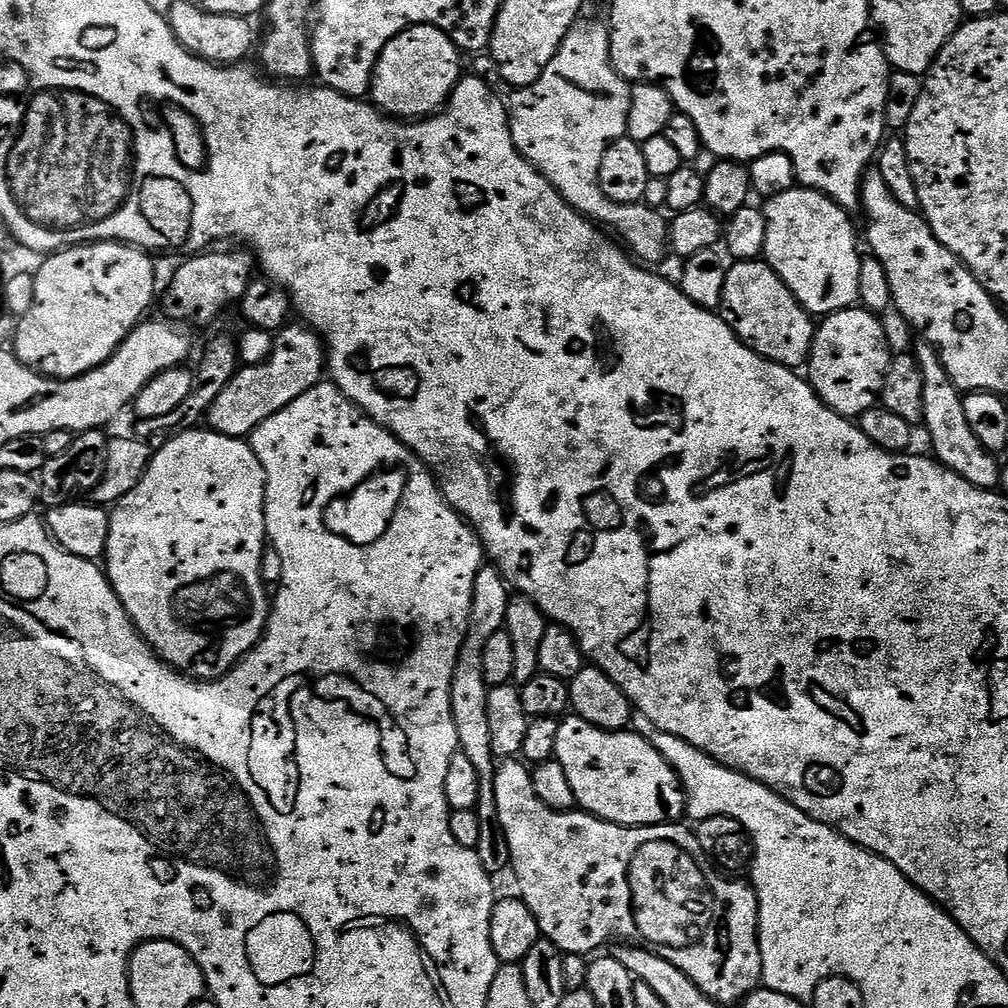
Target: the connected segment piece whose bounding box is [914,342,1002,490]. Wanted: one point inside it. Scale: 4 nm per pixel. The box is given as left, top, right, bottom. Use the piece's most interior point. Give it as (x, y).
(956, 448)

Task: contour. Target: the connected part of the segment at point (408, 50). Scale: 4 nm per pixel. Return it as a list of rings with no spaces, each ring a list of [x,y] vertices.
[[[429,24],[408,28],[402,34],[395,36],[386,47],[372,72],[372,87],[370,89],[371,103],[375,104],[385,116],[390,116],[405,122],[415,122],[436,115],[447,104],[456,83],[462,79],[460,72],[462,53],[455,42],[440,28]]]

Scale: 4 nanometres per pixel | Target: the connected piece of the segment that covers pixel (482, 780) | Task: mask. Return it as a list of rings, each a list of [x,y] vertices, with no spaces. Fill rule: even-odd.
[[[495,566],[480,568],[474,578],[466,638],[454,666],[454,678],[450,682],[450,710],[454,714],[454,730],[458,730],[458,750],[466,754],[466,758],[470,758],[470,763],[474,765],[474,770],[478,770],[478,790],[484,798],[491,798],[494,794],[498,757],[490,742],[490,717],[486,710],[490,686],[482,671],[482,654],[490,643],[491,636],[504,631],[509,599],[510,585],[504,575]]]

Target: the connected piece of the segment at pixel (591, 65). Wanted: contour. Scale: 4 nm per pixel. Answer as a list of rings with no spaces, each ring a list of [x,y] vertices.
[[[584,18],[572,25],[562,46],[558,46],[558,54],[550,58],[550,66],[542,70],[538,82],[515,89],[512,97],[507,97],[508,125],[516,149],[546,177],[571,208],[615,233],[641,265],[656,266],[652,264],[660,264],[670,256],[669,221],[665,213],[643,202],[610,202],[610,198],[602,194],[602,186],[598,186],[602,154],[628,131],[631,93],[632,84],[619,76],[612,65],[607,23]]]

